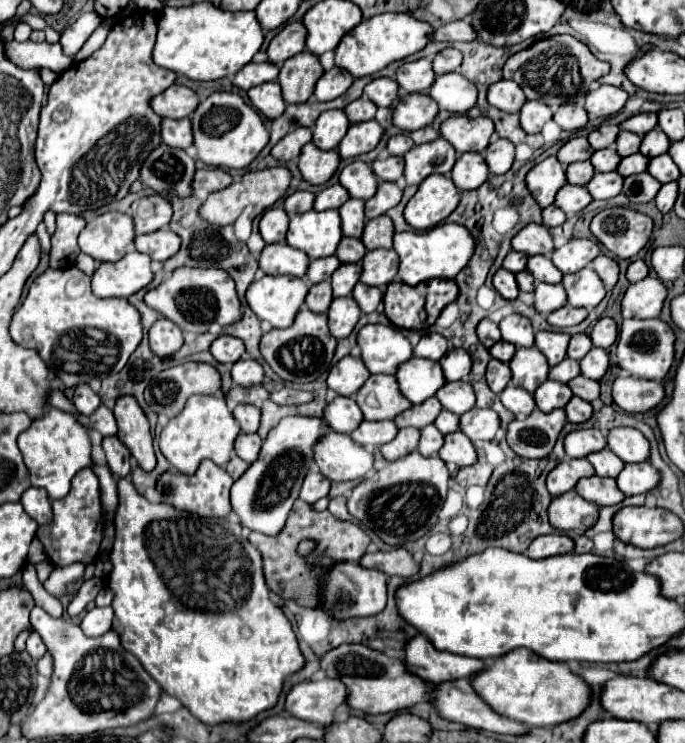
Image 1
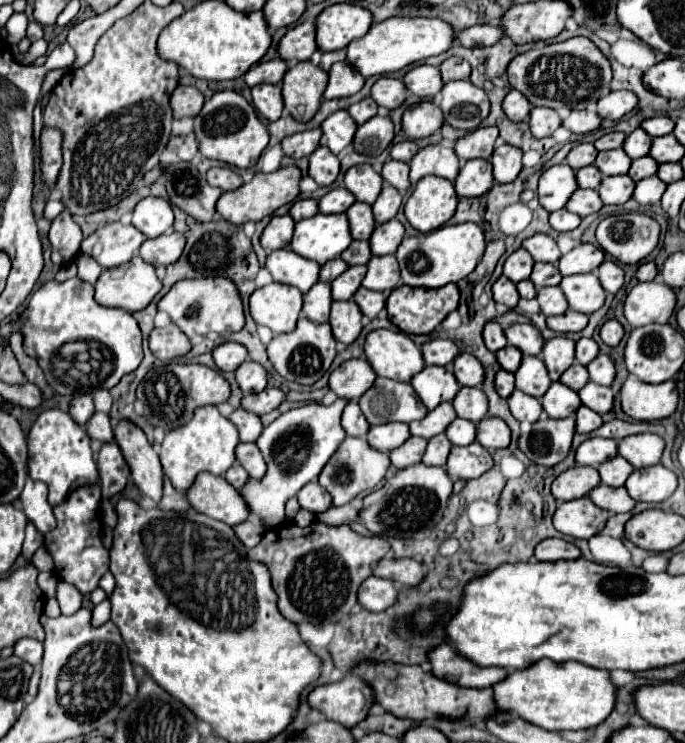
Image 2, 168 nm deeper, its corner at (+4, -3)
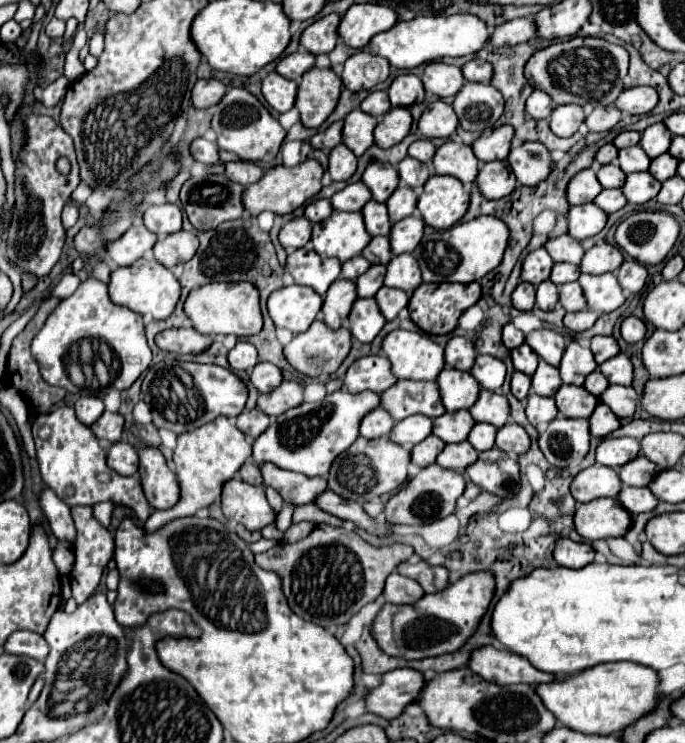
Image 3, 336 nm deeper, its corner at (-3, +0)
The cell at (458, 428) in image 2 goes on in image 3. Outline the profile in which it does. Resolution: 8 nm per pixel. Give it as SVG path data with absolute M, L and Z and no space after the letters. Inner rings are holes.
M477 423L471 433L469 433L469 443L477 449L477 451L489 451L495 447L495 435L497 435L497 427L489 425L489 423Z

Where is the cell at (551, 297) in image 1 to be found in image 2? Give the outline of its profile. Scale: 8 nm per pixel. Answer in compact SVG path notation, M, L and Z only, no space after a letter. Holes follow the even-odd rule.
M558 286L540 288L536 294L536 300L540 302L540 310L544 316L556 316L556 314L564 314L568 310L568 302Z

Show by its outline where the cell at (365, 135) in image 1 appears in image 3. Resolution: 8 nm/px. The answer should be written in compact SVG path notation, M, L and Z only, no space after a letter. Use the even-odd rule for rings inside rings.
M393 107L389 113L385 113L379 119L379 125L375 129L375 145L389 149L401 143L407 137L411 123L413 123L413 117L407 107Z

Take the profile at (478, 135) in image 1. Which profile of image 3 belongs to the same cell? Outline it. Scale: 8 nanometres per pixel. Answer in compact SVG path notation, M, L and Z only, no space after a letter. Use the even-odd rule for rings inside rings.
M501 125L497 129L493 129L491 133L481 135L475 143L473 143L473 151L475 157L481 163L489 163L495 159L507 159L509 149L511 149L511 139L513 139L513 127L511 125Z

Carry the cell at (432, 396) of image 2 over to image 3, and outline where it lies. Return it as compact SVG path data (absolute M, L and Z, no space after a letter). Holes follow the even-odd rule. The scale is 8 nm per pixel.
M445 367L437 377L441 399L447 411L461 411L471 409L479 395L479 383L473 379L471 373L457 371L453 367Z

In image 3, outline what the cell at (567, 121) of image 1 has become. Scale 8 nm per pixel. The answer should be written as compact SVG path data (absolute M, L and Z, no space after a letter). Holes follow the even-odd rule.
M614 104L595 107L585 119L591 131L611 131L619 121L621 121L621 111Z

